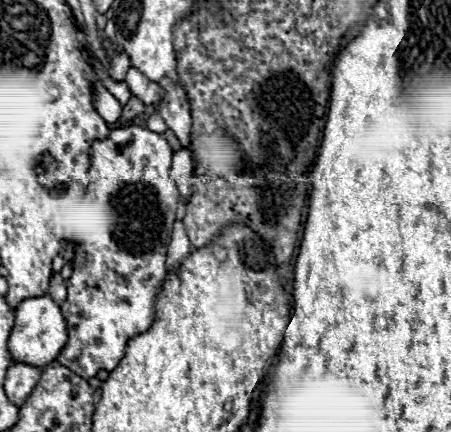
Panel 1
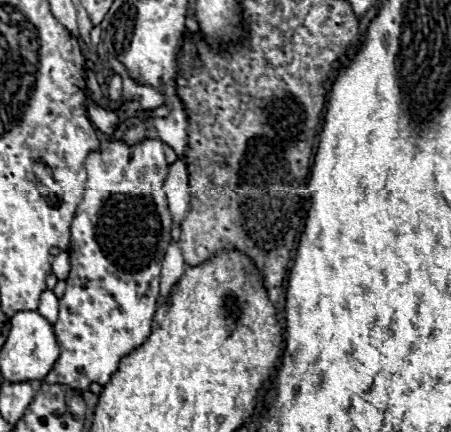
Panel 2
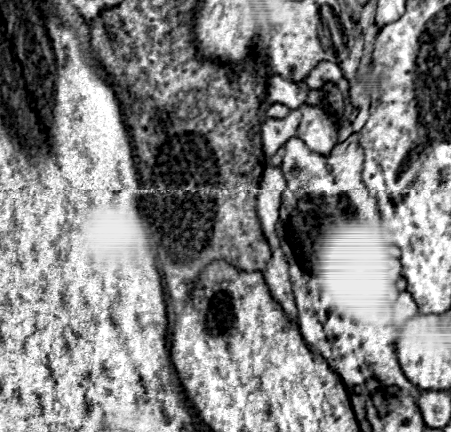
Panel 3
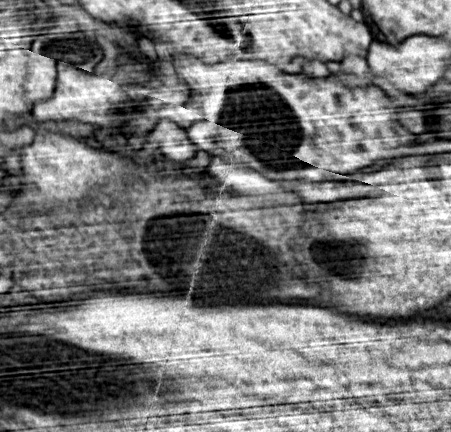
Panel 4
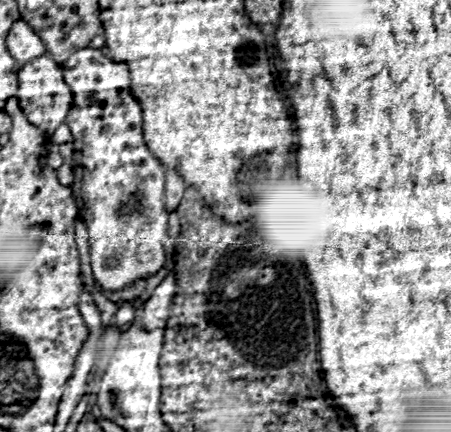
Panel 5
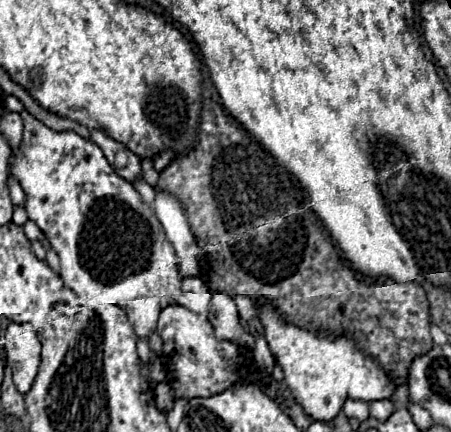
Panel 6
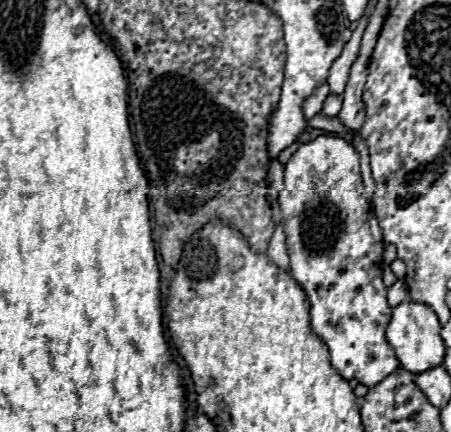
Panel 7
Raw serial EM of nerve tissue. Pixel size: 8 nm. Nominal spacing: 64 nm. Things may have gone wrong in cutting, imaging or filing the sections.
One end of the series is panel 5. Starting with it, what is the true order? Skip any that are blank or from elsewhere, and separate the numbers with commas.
5, 7, 1, 2, 3, 4, 6

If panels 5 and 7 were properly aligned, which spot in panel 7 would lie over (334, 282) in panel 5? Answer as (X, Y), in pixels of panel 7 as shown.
(114, 155)

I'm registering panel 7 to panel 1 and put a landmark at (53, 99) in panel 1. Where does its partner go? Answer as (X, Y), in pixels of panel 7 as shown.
(403, 110)

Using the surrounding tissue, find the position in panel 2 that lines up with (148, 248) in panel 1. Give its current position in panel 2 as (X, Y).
(142, 259)

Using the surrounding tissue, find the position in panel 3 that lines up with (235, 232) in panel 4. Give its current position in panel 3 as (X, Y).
(213, 215)

